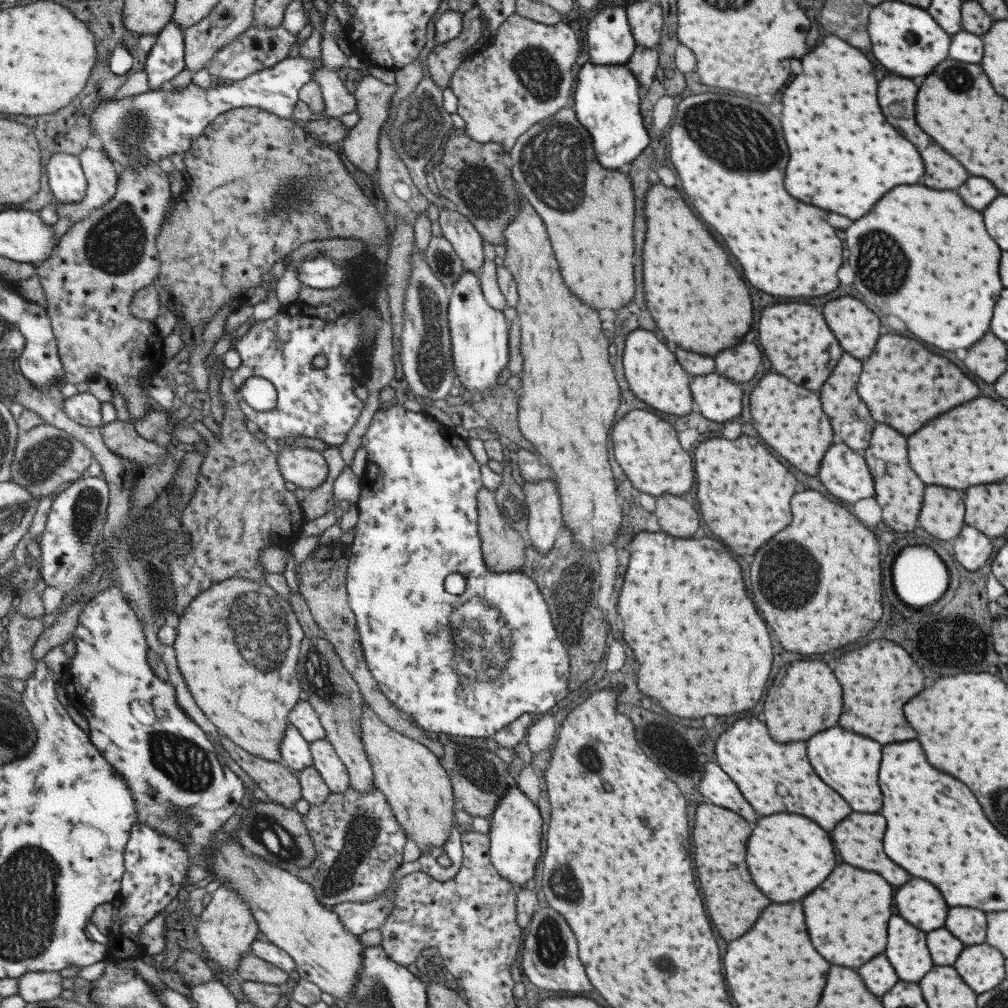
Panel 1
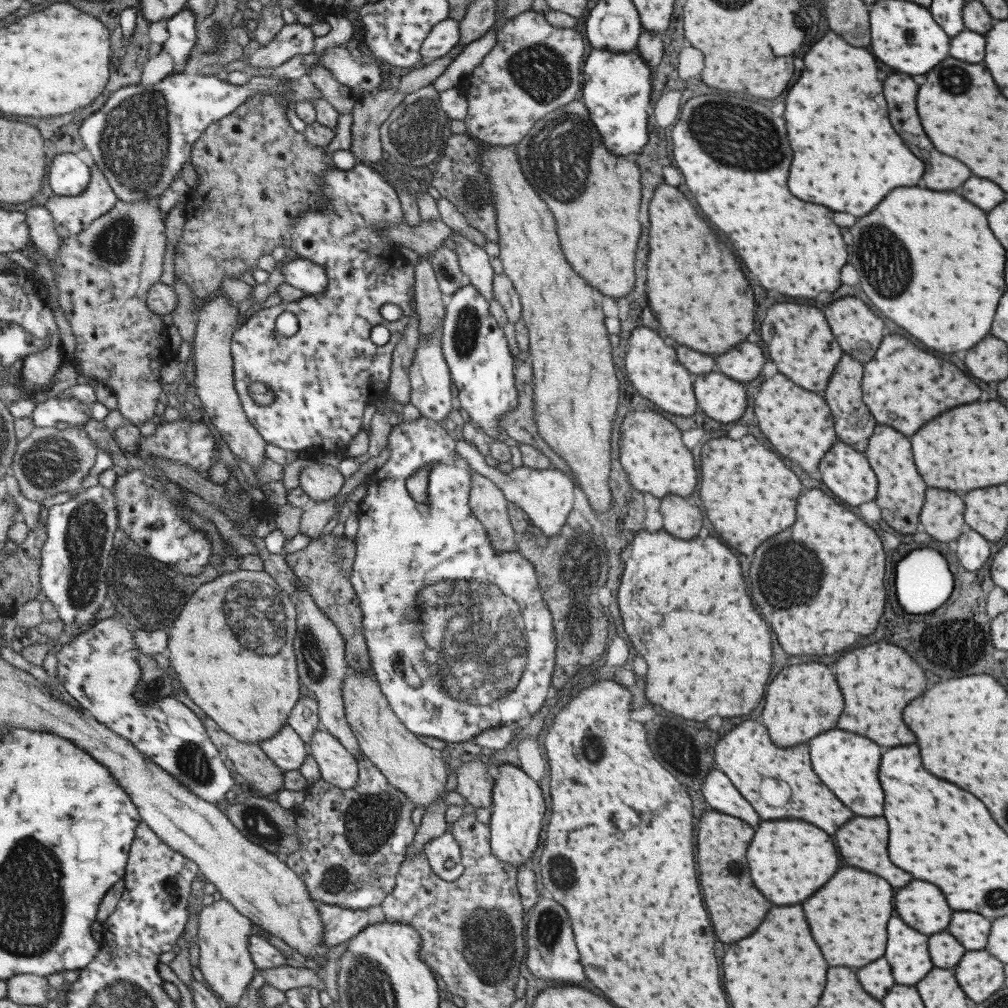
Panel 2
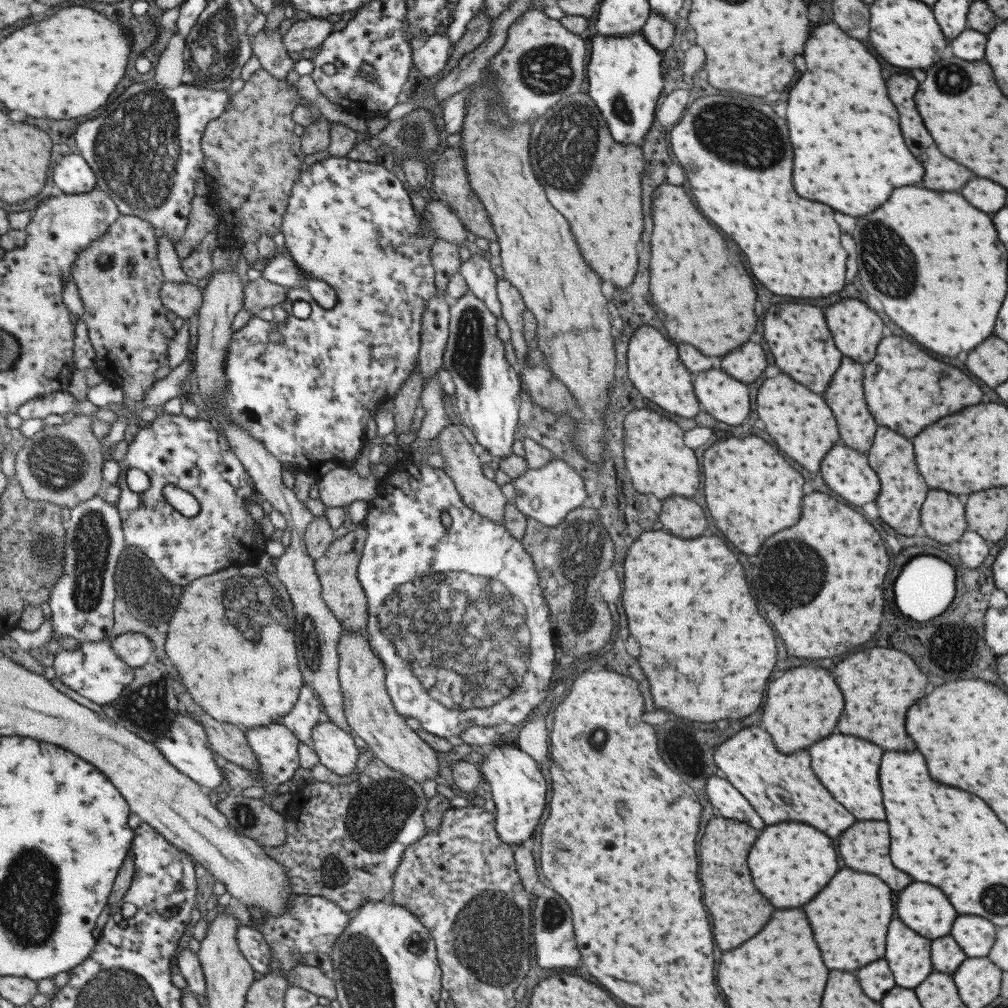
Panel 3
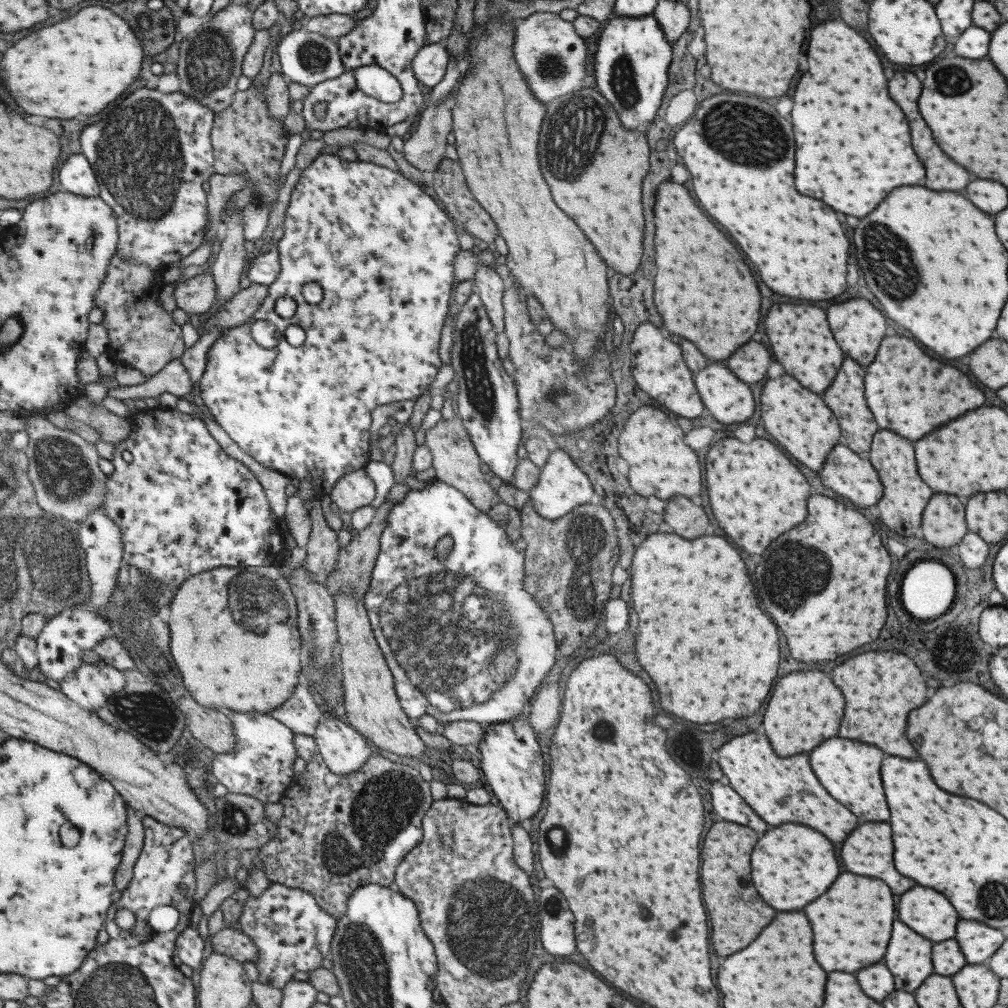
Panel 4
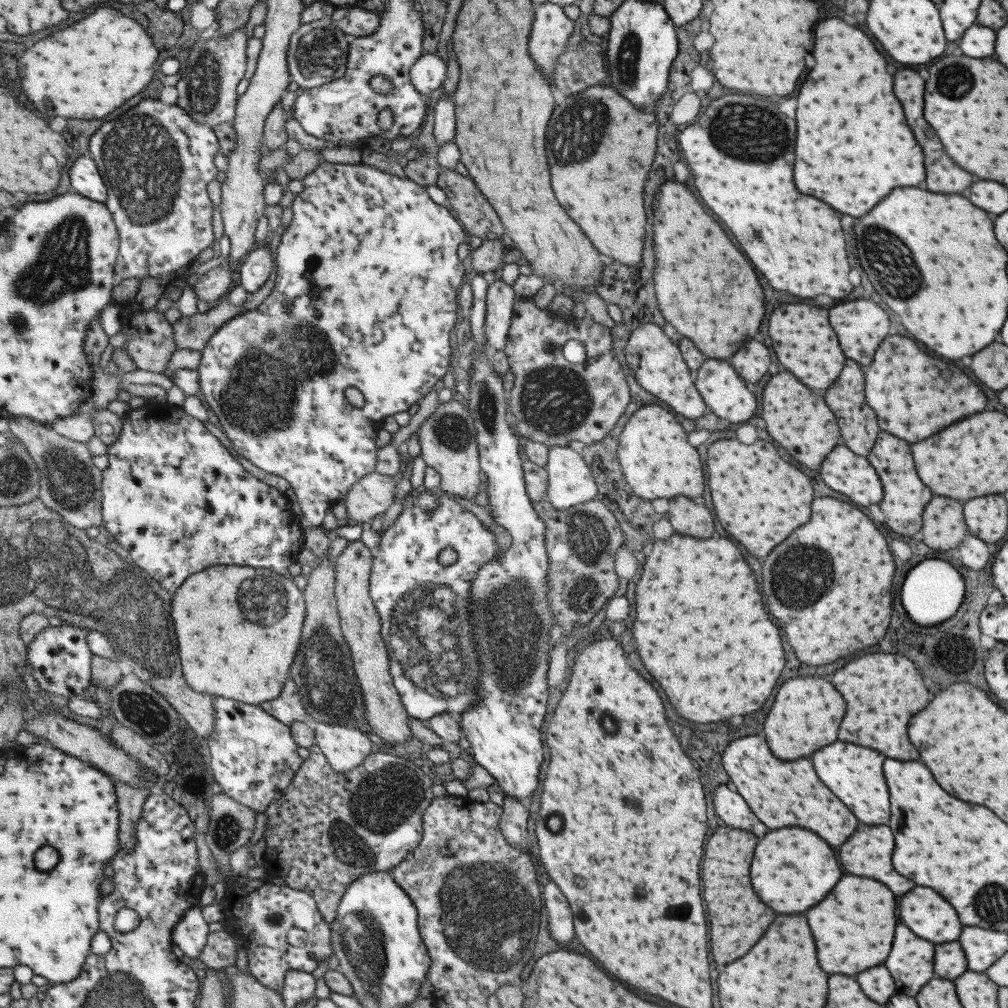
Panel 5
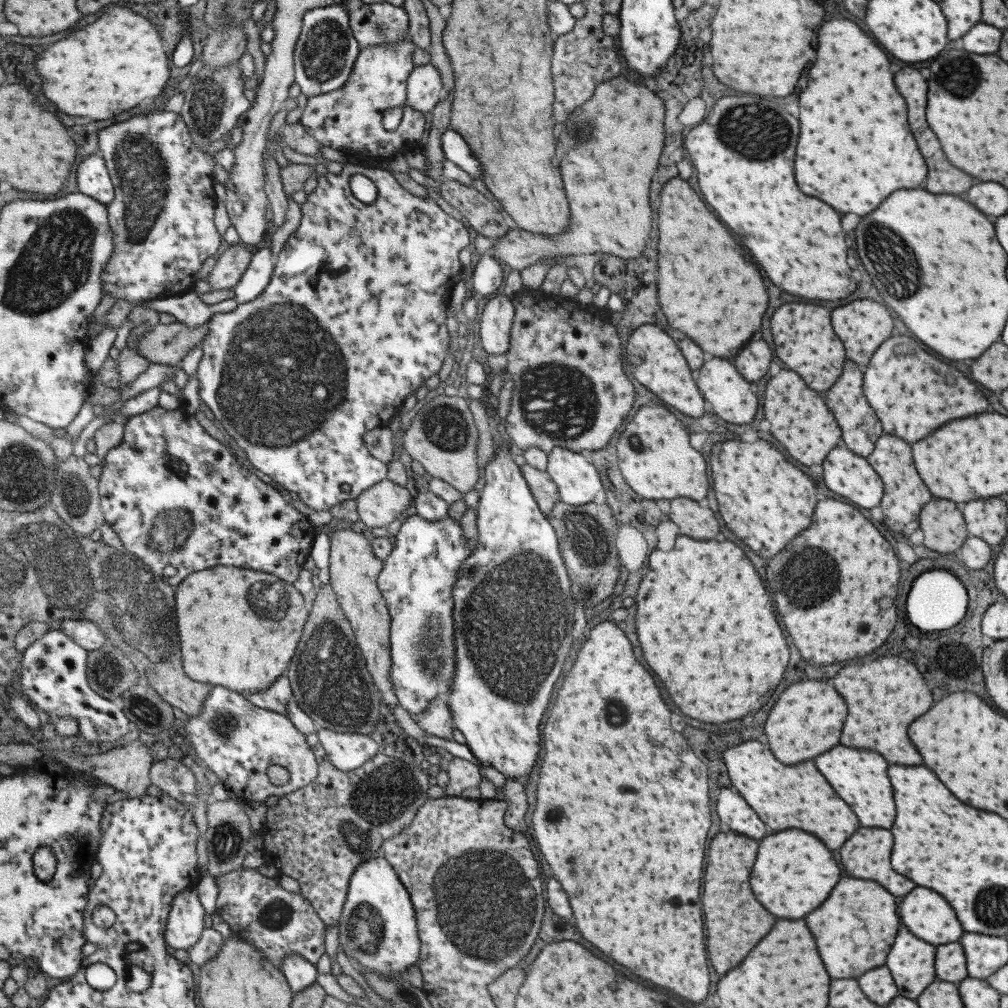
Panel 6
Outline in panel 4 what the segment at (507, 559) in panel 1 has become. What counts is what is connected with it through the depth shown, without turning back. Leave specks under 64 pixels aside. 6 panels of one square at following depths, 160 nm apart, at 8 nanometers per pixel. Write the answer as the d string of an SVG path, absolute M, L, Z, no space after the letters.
M456 415L451 420L438 421L435 426L426 430L425 443L434 456L433 467L437 480L461 489L461 492L464 492L478 509L488 513L495 494L485 480L486 476L481 468L483 466L481 457L476 445L473 444L468 428L464 425L464 420Z

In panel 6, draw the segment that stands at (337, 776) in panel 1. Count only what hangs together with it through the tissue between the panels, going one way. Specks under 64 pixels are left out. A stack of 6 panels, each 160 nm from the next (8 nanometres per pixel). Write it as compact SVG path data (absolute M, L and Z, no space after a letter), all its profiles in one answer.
M318 730L318 740L326 748L329 760L342 771L353 771L375 758L379 744L371 735Z

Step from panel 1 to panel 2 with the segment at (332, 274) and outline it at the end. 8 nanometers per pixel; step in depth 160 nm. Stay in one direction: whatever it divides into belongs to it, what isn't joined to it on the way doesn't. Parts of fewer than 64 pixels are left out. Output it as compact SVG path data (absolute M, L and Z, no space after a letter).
M294 259L286 265L278 265L284 275L284 282L302 290L307 295L323 294L330 283L328 272L316 262Z

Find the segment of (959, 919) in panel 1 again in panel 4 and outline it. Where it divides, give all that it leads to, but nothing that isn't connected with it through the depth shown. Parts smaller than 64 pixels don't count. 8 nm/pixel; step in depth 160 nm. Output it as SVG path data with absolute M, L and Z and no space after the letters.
M959 920L955 928L955 942L961 948L966 964L985 964L1004 939L999 930L977 922Z

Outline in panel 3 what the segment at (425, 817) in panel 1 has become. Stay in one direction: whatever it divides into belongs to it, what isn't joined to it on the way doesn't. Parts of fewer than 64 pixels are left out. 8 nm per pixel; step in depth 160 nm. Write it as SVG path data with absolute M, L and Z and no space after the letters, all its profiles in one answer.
M344 630L340 640L340 681L344 692L344 711L356 734L364 740L367 748L383 762L387 763L394 771L399 771L415 779L417 782L425 782L439 774L438 751L428 742L425 742L417 730L413 730L407 725L406 718L397 710L392 696L388 691L388 670L378 654L371 650L371 644L367 635L361 632L349 632Z

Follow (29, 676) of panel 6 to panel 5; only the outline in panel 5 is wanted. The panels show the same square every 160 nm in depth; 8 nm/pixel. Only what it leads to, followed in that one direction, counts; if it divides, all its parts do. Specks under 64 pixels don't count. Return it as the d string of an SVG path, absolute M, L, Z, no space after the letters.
M70 624L49 626L27 646L32 674L42 690L67 699L86 694L92 684L91 658L94 655L88 643L89 632L91 630Z

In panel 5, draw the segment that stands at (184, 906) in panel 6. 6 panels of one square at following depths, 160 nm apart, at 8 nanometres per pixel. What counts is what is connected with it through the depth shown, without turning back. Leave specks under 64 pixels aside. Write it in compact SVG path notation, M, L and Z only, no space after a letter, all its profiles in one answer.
M201 907L189 909L173 929L174 944L190 959L200 959L210 935L210 924L203 918Z

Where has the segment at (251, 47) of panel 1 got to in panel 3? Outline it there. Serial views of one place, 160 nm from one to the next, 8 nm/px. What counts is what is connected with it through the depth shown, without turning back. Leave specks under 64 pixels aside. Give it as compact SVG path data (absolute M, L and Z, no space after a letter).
M311 16L310 19L295 22L289 28L284 35L284 44L290 54L298 55L305 48L321 47L333 33L333 22Z

